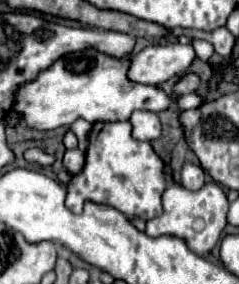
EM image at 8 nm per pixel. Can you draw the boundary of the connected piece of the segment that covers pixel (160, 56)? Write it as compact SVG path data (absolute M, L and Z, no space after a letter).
M167 43L143 49L131 59L129 79L145 85L159 85L171 77L185 75L195 59L191 45Z

